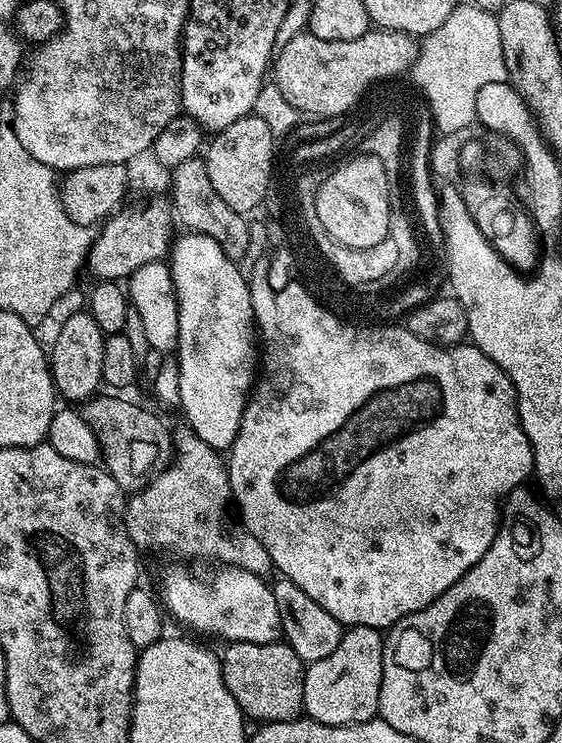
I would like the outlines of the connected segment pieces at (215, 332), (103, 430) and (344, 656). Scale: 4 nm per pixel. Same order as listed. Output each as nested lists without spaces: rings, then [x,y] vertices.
[[[190,231],[180,235],[171,241],[170,259],[167,261],[178,302],[178,342],[174,353],[181,370],[181,400],[178,408],[180,412],[184,411],[183,423],[194,434],[198,434],[206,446],[227,450],[231,448],[234,438],[238,438],[238,426],[242,426],[244,407],[248,405],[258,375],[258,329],[248,289],[249,277],[240,273],[241,265],[230,260],[209,236]]]
[[[97,394],[90,400],[85,400],[79,405],[78,410],[96,432],[100,443],[100,454],[103,467],[118,482],[125,493],[131,494],[145,488],[149,480],[172,463],[174,455],[174,432],[167,428],[154,413],[132,400],[123,400],[123,395]]]
[[[357,624],[344,633],[338,647],[318,662],[307,665],[304,669],[304,711],[309,720],[317,720],[326,726],[350,726],[367,720],[377,719],[380,711],[380,691],[382,690],[382,654],[384,636],[381,629]]]

